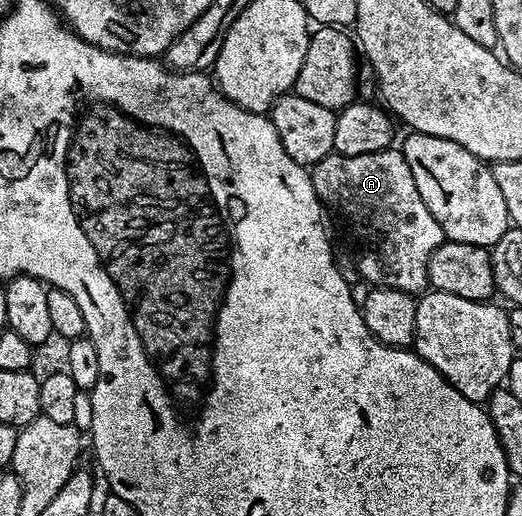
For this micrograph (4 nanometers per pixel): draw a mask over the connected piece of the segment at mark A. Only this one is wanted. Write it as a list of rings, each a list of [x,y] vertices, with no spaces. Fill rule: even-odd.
[[[398,147],[386,148],[384,152],[373,154],[357,154],[356,156],[340,156],[332,154],[310,169],[313,190],[317,190],[319,199],[328,209],[340,212],[351,223],[353,231],[359,235],[363,248],[367,253],[359,260],[359,272],[375,286],[390,286],[419,294],[428,287],[427,267],[429,258],[445,243],[441,226],[437,226],[437,218],[429,214],[429,206],[425,206],[421,193],[417,191],[417,182],[413,182],[413,170],[409,170],[409,162],[405,162],[402,151]]]

